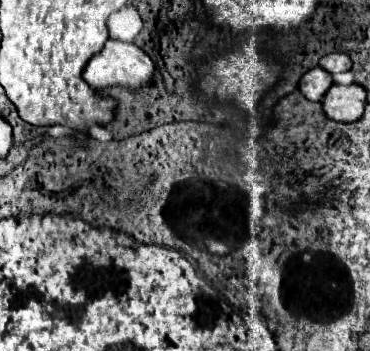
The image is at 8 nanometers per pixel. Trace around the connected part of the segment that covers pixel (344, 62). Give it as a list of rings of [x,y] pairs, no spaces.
[[[333,52],[333,54],[327,54],[319,60],[319,66],[323,70],[327,70],[329,74],[337,74],[337,72],[345,72],[351,68],[351,60],[347,58],[347,54],[343,52]]]

